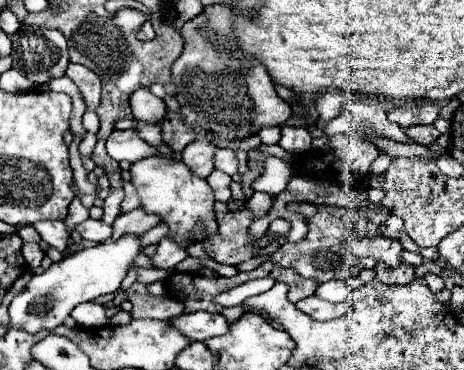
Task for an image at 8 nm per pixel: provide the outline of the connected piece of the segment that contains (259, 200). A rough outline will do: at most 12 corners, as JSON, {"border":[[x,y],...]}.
{"border":[[254,192],[246,208],[256,218],[268,214],[274,198],[266,192]]}

